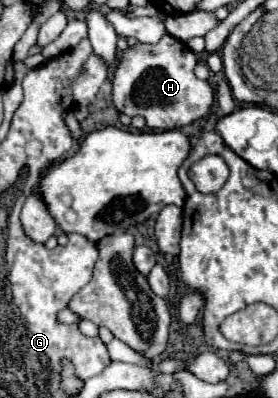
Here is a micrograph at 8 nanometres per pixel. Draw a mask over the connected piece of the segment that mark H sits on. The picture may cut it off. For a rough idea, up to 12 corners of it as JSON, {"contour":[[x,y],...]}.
{"contour":[[171,35],[137,43],[115,69],[113,103],[153,131],[213,105],[193,51]]}

